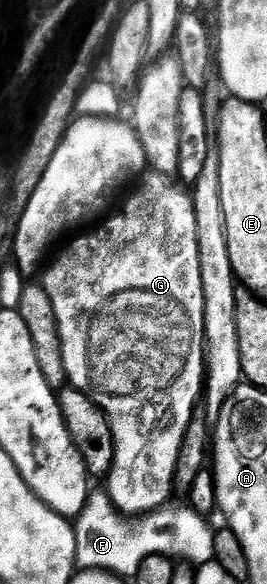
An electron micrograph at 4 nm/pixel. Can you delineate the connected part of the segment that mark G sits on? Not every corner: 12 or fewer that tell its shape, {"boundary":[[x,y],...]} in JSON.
{"boundary":[[165,174],[40,285],[106,413],[108,493],[163,509],[204,394],[194,200]]}

